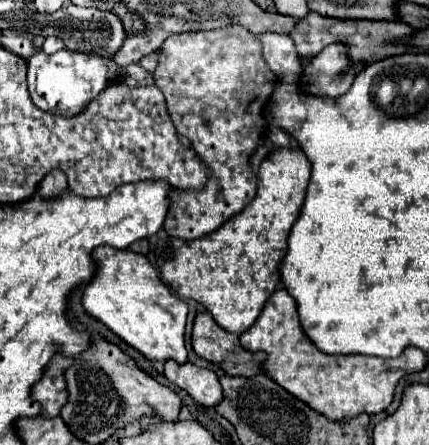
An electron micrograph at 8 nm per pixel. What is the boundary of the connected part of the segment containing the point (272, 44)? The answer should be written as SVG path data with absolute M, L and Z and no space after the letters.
M265 32L257 36L261 40L261 54L269 66L269 70L285 84L297 84L303 72L303 66L295 54L295 44L287 34Z

